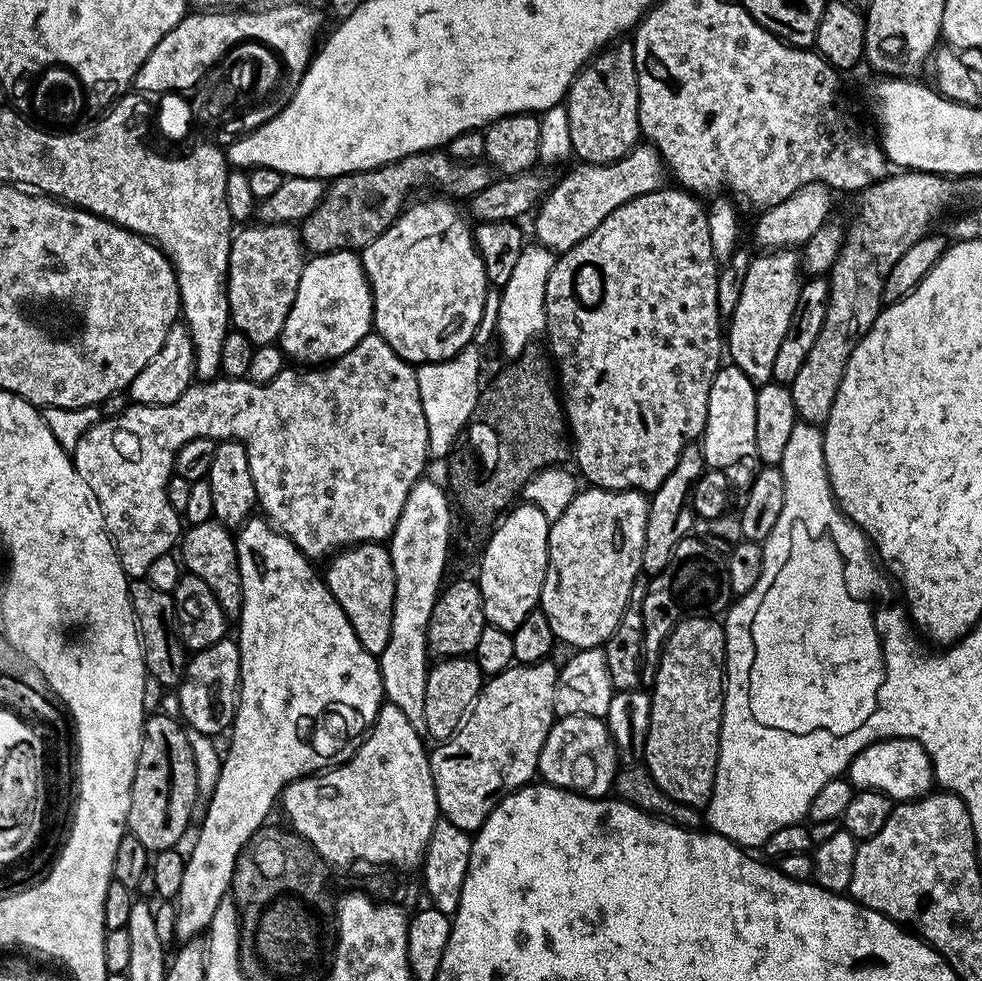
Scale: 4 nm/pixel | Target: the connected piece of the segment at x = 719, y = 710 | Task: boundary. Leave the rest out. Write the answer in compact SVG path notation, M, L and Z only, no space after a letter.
M687 615L674 626L674 630L669 634L668 640L664 643L664 651L660 653L660 663L655 665L656 681L650 687L652 705L650 706L650 730L646 734L646 746L642 763L648 772L658 782L658 786L670 798L674 798L679 804L688 804L692 808L703 809L708 803L714 790L716 781L716 767L718 766L718 754L720 753L720 727L724 717L724 686L726 683L726 641L724 639L724 624L719 619L711 615L702 616Z

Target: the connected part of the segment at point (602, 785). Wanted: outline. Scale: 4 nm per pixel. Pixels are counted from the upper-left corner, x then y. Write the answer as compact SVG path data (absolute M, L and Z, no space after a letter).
M597 716L559 717L547 734L537 768L543 781L592 799L605 797L615 783L618 757L607 723Z

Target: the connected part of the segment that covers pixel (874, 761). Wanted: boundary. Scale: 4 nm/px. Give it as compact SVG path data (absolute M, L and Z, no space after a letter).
M894 736L890 740L875 740L848 764L846 773L853 789L883 792L894 802L919 800L933 791L932 760L916 740Z

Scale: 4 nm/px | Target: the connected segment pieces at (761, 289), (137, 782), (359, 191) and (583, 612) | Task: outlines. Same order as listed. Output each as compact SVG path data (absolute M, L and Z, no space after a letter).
M768 250L753 259L742 282L742 298L734 306L730 323L726 328L726 352L731 363L736 364L759 386L772 380L774 357L778 345L786 338L790 318L794 318L794 306L798 306L798 294L802 283L800 257L792 250Z
M149 715L144 722L144 741L138 754L138 762L134 770L134 782L130 790L130 814L128 815L128 832L146 846L149 853L155 854L175 848L181 842L188 823L192 820L192 807L198 801L196 787L196 763L192 747L188 741L188 728L175 715Z
M433 150L407 156L381 168L335 177L325 187L320 205L299 225L305 249L312 254L363 250L399 218L409 203L408 192L422 187L428 176L432 176L432 184L436 187L433 189L437 193L464 202L492 184L494 169L491 164L479 159L467 162L453 160L447 151Z
M588 486L585 489L585 492L584 489L577 491L576 497L570 502L570 506L566 506L566 510L562 510L559 518L551 521L548 525L548 565L546 566L546 578L540 591L538 605L539 611L546 614L546 622L550 622L550 630L556 636L557 641L561 645L563 643L569 644L569 649L572 650L601 647L610 638L610 634L614 634L614 626L618 626L618 622L628 605L630 590L634 586L634 582L641 579L642 550L646 546L646 518L648 517L649 497L645 493L631 490L614 492L610 488L597 488L595 486Z

